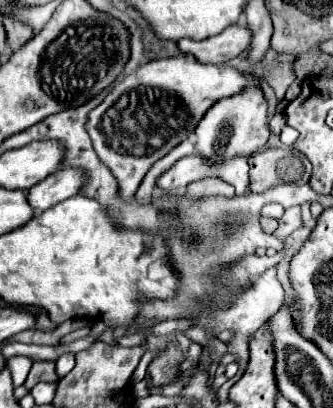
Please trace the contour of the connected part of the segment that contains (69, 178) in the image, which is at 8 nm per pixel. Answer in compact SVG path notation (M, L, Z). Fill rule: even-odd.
M61 168L59 172L53 172L39 184L27 190L27 200L33 208L33 212L43 212L75 194L79 194L83 186L83 172L77 168Z

